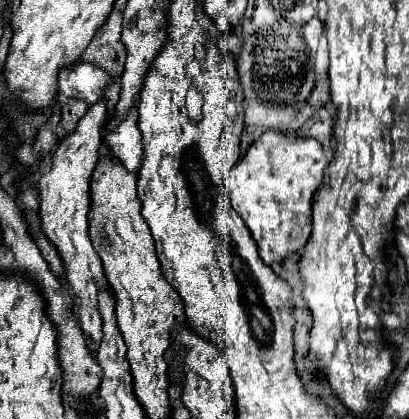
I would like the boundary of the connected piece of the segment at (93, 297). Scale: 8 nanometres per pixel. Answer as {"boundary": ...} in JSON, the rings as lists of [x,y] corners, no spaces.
{"boundary":[[[96,103],[94,107],[90,107],[90,109],[86,111],[86,115],[82,117],[82,121],[78,121],[78,125],[76,125],[74,133],[70,133],[70,135],[64,135],[64,139],[60,141],[60,145],[54,149],[54,153],[52,153],[52,169],[50,169],[50,173],[44,173],[44,175],[40,177],[40,181],[38,181],[38,195],[40,195],[40,211],[38,211],[38,215],[40,215],[40,229],[42,229],[42,233],[46,233],[46,239],[50,239],[50,243],[56,247],[56,251],[58,251],[60,259],[64,261],[64,277],[66,277],[66,283],[70,285],[70,289],[72,289],[72,291],[74,291],[74,295],[78,297],[78,323],[80,323],[80,329],[82,329],[82,333],[84,333],[84,335],[88,335],[88,337],[90,337],[90,341],[92,341],[94,345],[98,345],[98,343],[100,343],[100,337],[102,337],[102,317],[100,317],[100,313],[98,313],[98,293],[100,293],[100,289],[108,289],[108,291],[112,293],[112,289],[110,289],[110,285],[108,285],[108,281],[106,281],[106,277],[104,277],[104,269],[102,269],[100,257],[96,255],[96,251],[94,251],[94,247],[92,247],[92,241],[90,241],[90,235],[88,235],[90,177],[92,177],[92,171],[94,171],[94,167],[96,167],[98,159],[100,159],[100,145],[102,145],[102,125],[104,125],[104,121],[106,121],[106,105],[104,105],[104,103]]]}

